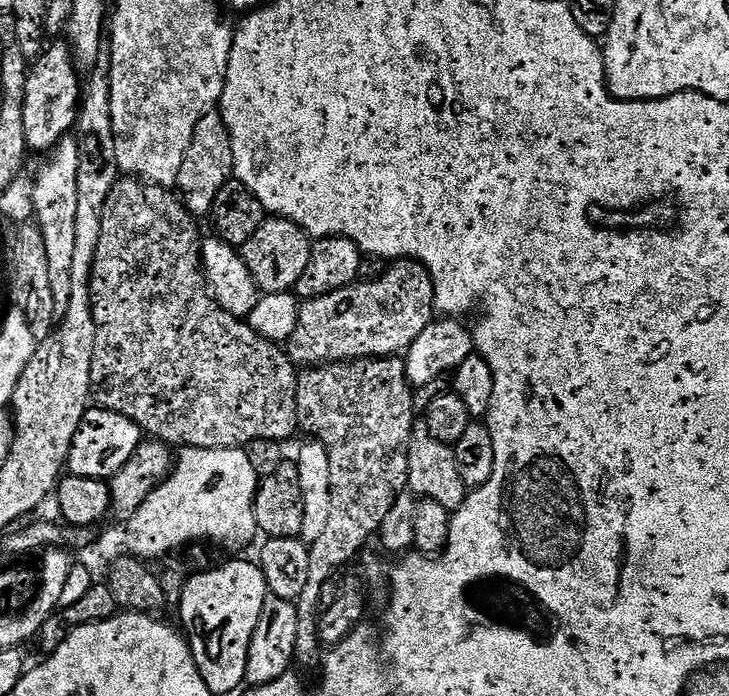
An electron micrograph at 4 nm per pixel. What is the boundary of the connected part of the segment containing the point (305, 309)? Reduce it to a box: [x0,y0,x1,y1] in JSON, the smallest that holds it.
[290,259,436,366]

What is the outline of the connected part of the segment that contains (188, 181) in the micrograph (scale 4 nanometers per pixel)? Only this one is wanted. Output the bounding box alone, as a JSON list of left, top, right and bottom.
[176,111,235,217]

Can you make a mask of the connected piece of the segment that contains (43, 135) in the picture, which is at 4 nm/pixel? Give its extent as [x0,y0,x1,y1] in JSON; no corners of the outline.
[24,43,82,149]

